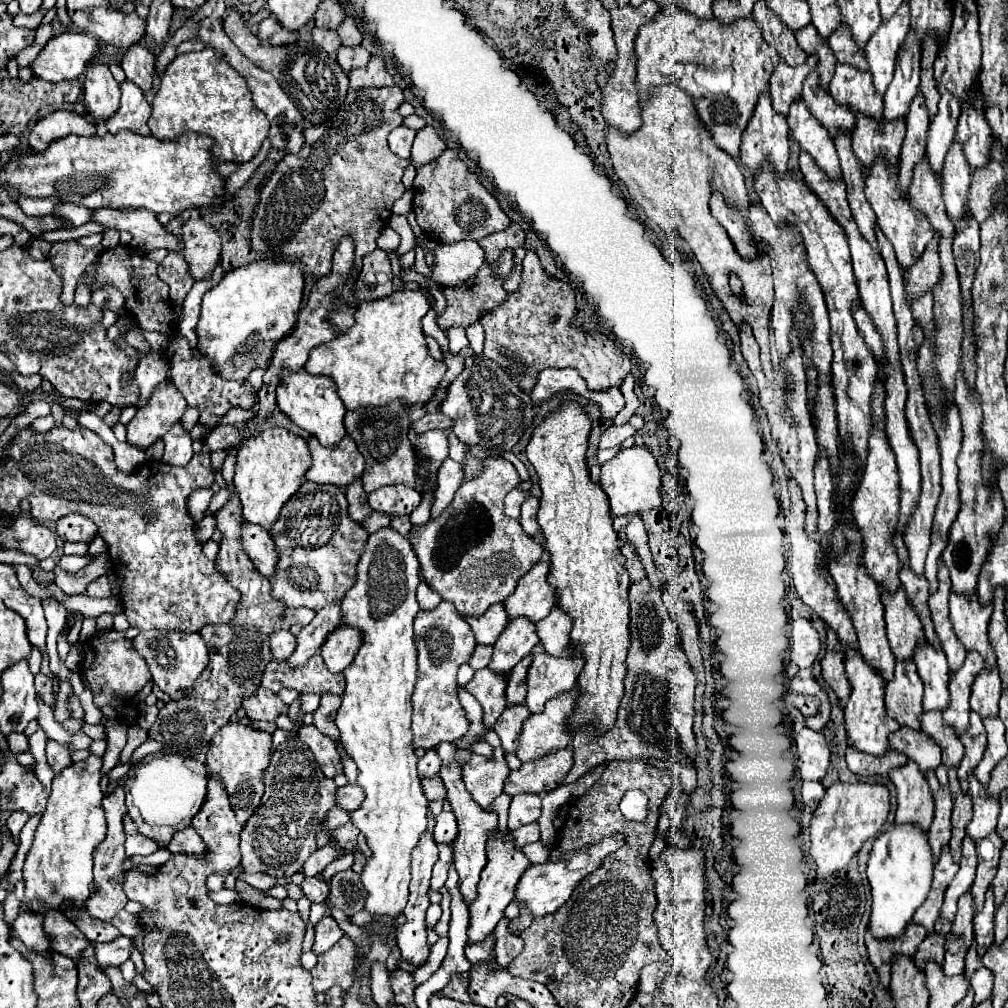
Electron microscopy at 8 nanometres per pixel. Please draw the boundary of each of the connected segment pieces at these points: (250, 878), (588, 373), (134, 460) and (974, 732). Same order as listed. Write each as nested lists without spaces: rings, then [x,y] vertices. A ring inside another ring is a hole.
[[[238,871],[238,877],[240,881],[248,883],[250,887],[256,887],[256,889],[270,889],[276,885],[276,879],[266,875],[266,873],[246,873],[246,871]]]
[[[527,250],[522,261],[522,283],[518,291],[508,295],[504,303],[482,319],[482,327],[486,331],[484,353],[492,357],[492,349],[506,349],[506,353],[518,355],[520,361],[534,369],[572,367],[592,391],[620,387],[624,377],[630,373],[630,359],[608,335],[576,327],[572,323],[576,315],[574,303],[574,291],[570,286],[560,279],[546,279],[538,256]]]
[[[116,443],[114,447],[114,455],[116,455],[116,465],[130,473],[130,471],[136,471],[144,461],[146,461],[146,455],[140,447],[130,447],[130,443]]]
[[[976,711],[970,713],[970,727],[968,727],[968,731],[962,731],[960,741],[964,743],[966,753],[958,767],[958,779],[960,779],[962,791],[968,791],[968,771],[972,771],[978,765],[978,761],[982,759],[982,755],[986,751],[986,731],[984,731],[982,719]]]

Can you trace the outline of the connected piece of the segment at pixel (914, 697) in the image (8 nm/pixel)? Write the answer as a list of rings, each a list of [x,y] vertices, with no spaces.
[[[896,663],[894,677],[886,683],[886,711],[900,725],[908,725],[912,729],[920,729],[920,713],[922,713],[922,679],[910,663]]]

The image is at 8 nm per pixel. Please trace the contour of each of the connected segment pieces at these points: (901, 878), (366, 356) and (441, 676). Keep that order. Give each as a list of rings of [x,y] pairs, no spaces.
[[[904,823],[892,825],[882,831],[870,851],[868,859],[868,881],[872,885],[872,915],[870,915],[870,931],[878,939],[898,937],[910,925],[914,911],[924,903],[930,883],[932,883],[932,851],[926,839],[926,831],[918,825]]]
[[[394,291],[390,297],[360,303],[354,327],[328,343],[316,345],[304,369],[330,377],[346,409],[386,405],[394,399],[402,399],[408,405],[424,405],[446,373],[446,365],[428,353],[422,333],[422,317],[426,313],[428,301],[420,291]]]
[[[442,601],[434,611],[418,611],[414,619],[414,643],[418,651],[418,681],[412,695],[414,717],[412,717],[412,731],[414,731],[414,749],[424,747],[432,749],[442,741],[458,741],[466,735],[470,723],[466,713],[458,701],[456,691],[456,673],[462,663],[468,663],[470,655],[474,653],[476,639],[470,625],[462,619],[452,603]]]

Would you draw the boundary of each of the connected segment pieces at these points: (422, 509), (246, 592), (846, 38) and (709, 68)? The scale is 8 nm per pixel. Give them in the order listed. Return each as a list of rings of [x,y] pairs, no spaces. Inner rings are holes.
[[[424,493],[422,497],[422,503],[418,505],[418,509],[414,513],[410,513],[410,523],[412,527],[418,527],[418,525],[426,525],[430,521],[430,509],[432,509],[432,503],[434,503],[434,497],[432,493]]]
[[[236,451],[228,453],[222,465],[222,479],[228,485],[228,491],[232,495],[226,501],[226,505],[214,513],[216,529],[222,531],[220,553],[218,553],[216,565],[222,571],[222,575],[226,575],[228,581],[242,593],[242,601],[238,605],[236,617],[230,623],[208,625],[202,629],[202,637],[206,641],[206,647],[210,649],[210,665],[194,681],[192,695],[180,701],[170,701],[160,709],[156,723],[152,725],[148,733],[150,739],[164,743],[164,751],[178,753],[182,757],[196,757],[198,753],[206,751],[210,745],[208,741],[214,737],[214,733],[220,727],[224,727],[230,721],[230,717],[242,707],[242,699],[258,691],[260,681],[262,681],[262,671],[266,669],[266,663],[272,661],[270,635],[278,629],[290,629],[294,623],[308,625],[314,615],[314,611],[310,611],[308,607],[292,609],[276,601],[272,597],[270,581],[256,571],[254,563],[250,563],[250,557],[242,549],[242,541],[240,541],[242,505],[232,487],[234,467],[236,467]]]
[[[842,25],[838,31],[834,31],[834,35],[830,35],[828,43],[830,43],[830,49],[834,51],[838,63],[848,63],[856,69],[868,69],[866,55],[864,55],[864,51],[858,51],[858,45],[850,39],[850,29],[846,25]]]
[[[666,7],[656,19],[638,29],[636,83],[640,101],[646,99],[654,85],[676,77],[680,87],[694,97],[698,115],[718,147],[736,157],[740,153],[740,137],[778,63],[778,51],[766,45],[760,29],[752,17],[724,25],[716,17],[698,19],[696,15],[686,15],[680,7]]]

